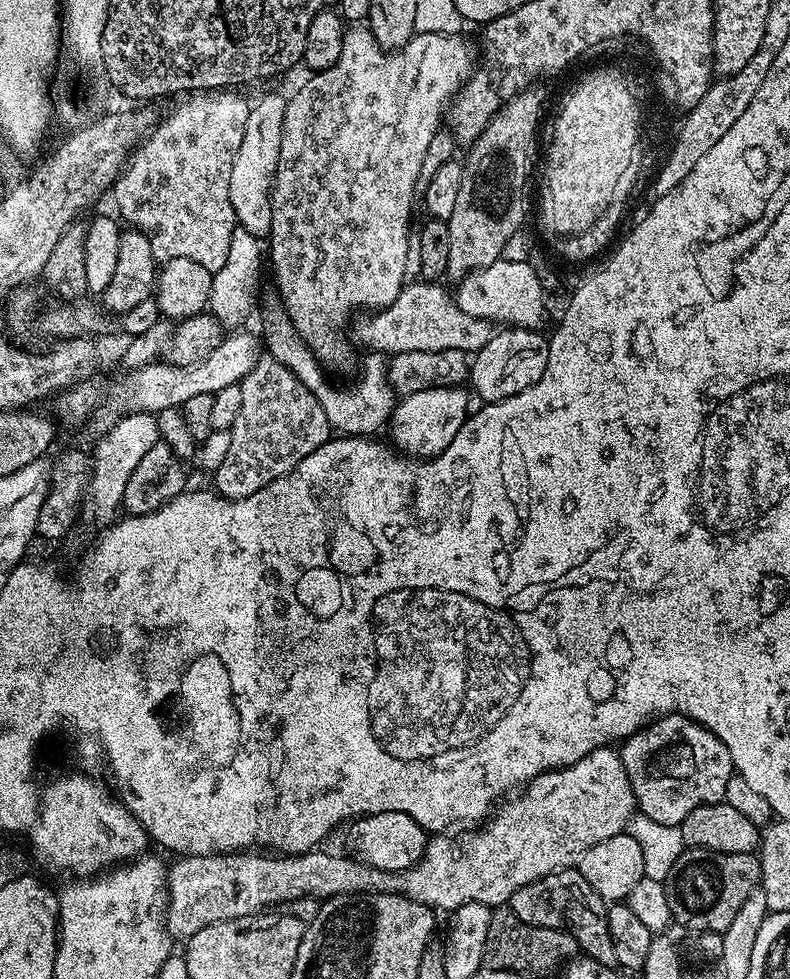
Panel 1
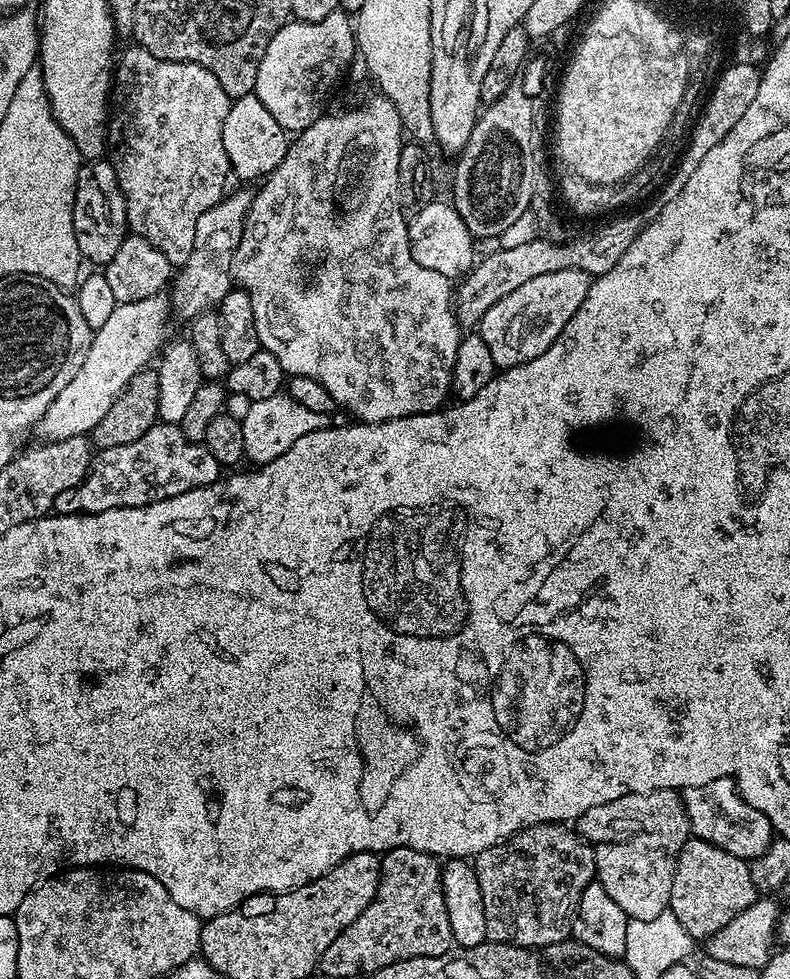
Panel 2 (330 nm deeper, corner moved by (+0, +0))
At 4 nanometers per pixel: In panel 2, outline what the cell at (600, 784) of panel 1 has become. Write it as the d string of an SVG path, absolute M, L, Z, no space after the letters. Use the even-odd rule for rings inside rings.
M656 788L642 794L626 794L602 806L590 806L574 821L575 831L589 844L630 844L636 841L647 848L660 848L675 854L690 838L692 827L684 809L683 795L674 788Z

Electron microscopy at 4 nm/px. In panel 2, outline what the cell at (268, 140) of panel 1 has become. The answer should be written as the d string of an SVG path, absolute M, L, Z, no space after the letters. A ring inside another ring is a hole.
M237 96L228 105L226 122L222 128L223 145L226 146L226 158L229 169L241 177L244 182L259 181L273 172L284 160L290 143L289 133L285 132L270 115L270 110L262 106L255 96Z

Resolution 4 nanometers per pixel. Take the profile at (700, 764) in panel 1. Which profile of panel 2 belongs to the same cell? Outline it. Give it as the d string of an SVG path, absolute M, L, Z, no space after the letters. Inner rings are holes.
M723 776L682 792L684 809L692 827L691 835L698 840L705 840L738 858L749 862L762 855L774 839L774 829L770 818L754 806L750 806L740 797L740 793L729 777Z

